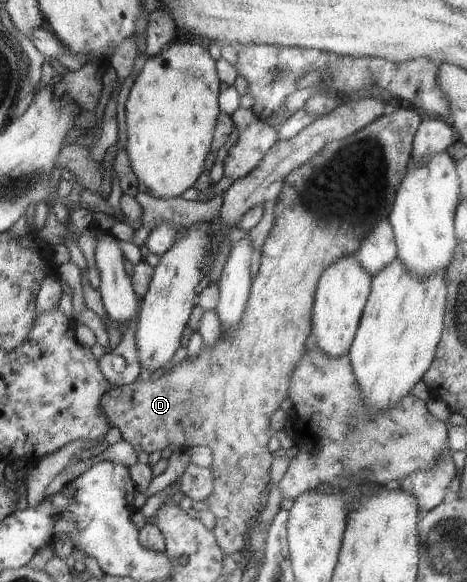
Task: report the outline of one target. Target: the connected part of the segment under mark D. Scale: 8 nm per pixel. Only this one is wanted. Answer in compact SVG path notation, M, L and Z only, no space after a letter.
M390 108L378 119L360 128L357 132L341 140L326 144L309 162L292 170L284 179L281 192L276 198L276 204L273 206L274 223L258 255L258 259L260 260L259 271L255 278L252 279L249 296L236 331L232 335L225 335L222 330L221 336L213 346L203 345L194 357L187 357L185 360L172 366L170 370L162 371L149 380L142 381L137 379L135 382L125 386L109 386L101 397L101 412L106 416L107 422L111 427L116 426L119 428L122 439L131 444L135 452L147 452L147 454L151 454L155 451L162 452L164 445L183 446L183 444L188 447L195 445L208 446L212 450L214 461L209 469L214 476L214 487L213 492L206 498L206 503L208 510L215 515L216 525L212 531L224 552L224 556L229 556L233 552L242 551L247 548L247 534L250 525L259 516L259 512L263 507L265 494L270 482L270 468L274 459L273 449L271 448L273 434L270 430L270 416L277 409L286 407L288 384L292 377L293 369L296 368L296 364L300 361L308 338L312 334L312 306L319 277L332 262L335 262L342 256L356 254L356 250L359 248L361 241L368 235L368 232L372 231L381 219L388 218L393 199L399 188L399 183L405 174L409 161L412 160L412 142L421 121L421 112L417 109Z

